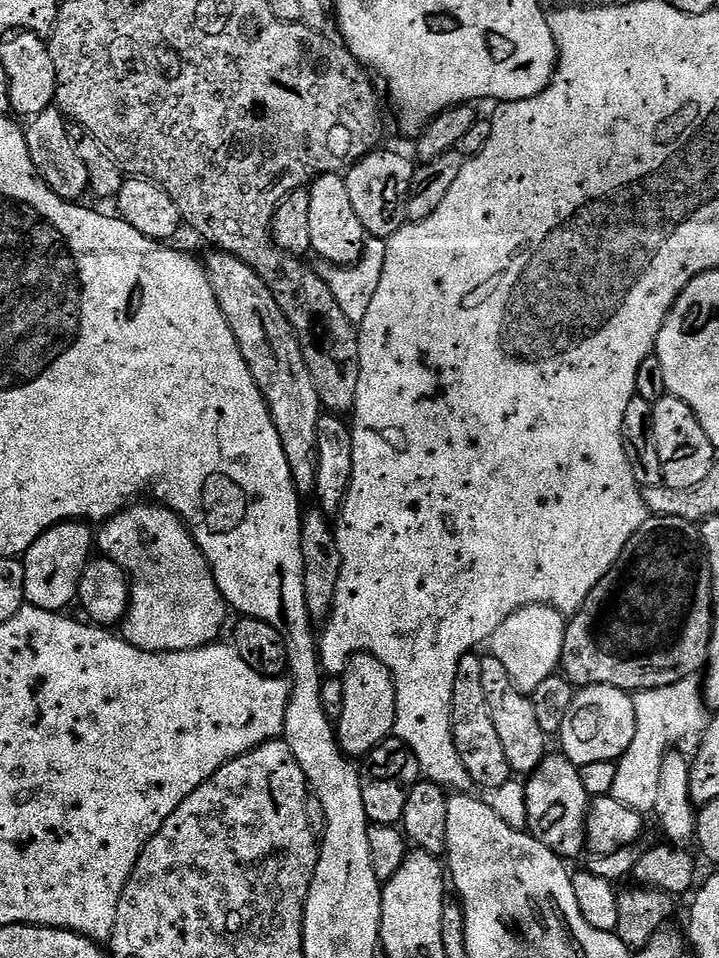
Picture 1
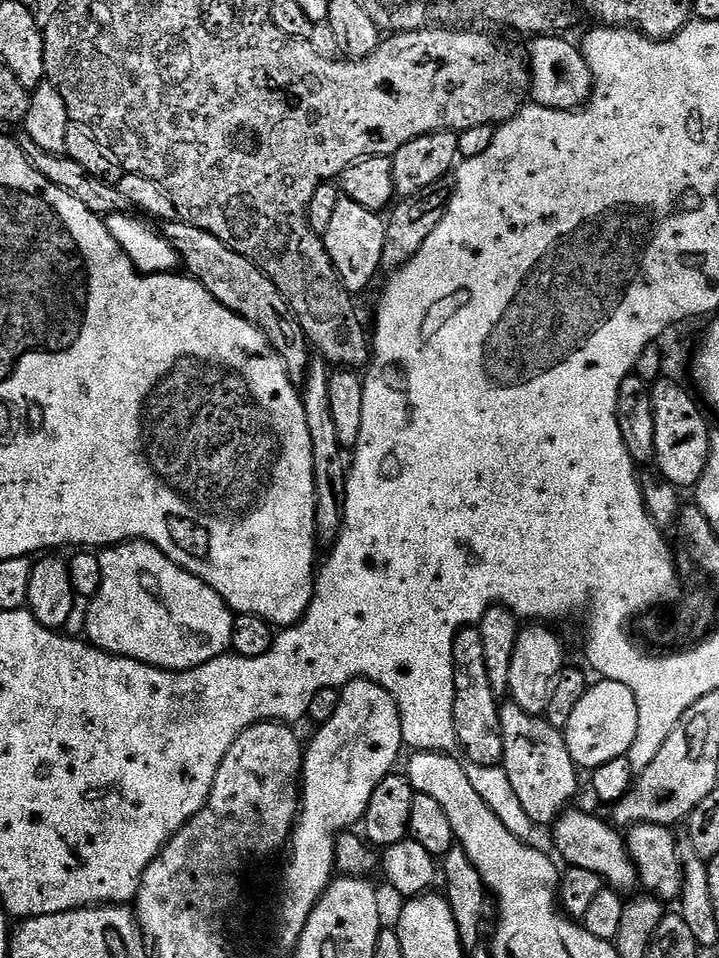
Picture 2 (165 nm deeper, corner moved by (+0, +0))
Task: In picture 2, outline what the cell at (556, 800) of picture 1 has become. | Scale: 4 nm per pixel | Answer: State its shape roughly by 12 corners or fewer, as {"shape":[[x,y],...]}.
{"shape":[[565,810],[552,840],[565,865],[635,893],[625,839],[596,816]]}

